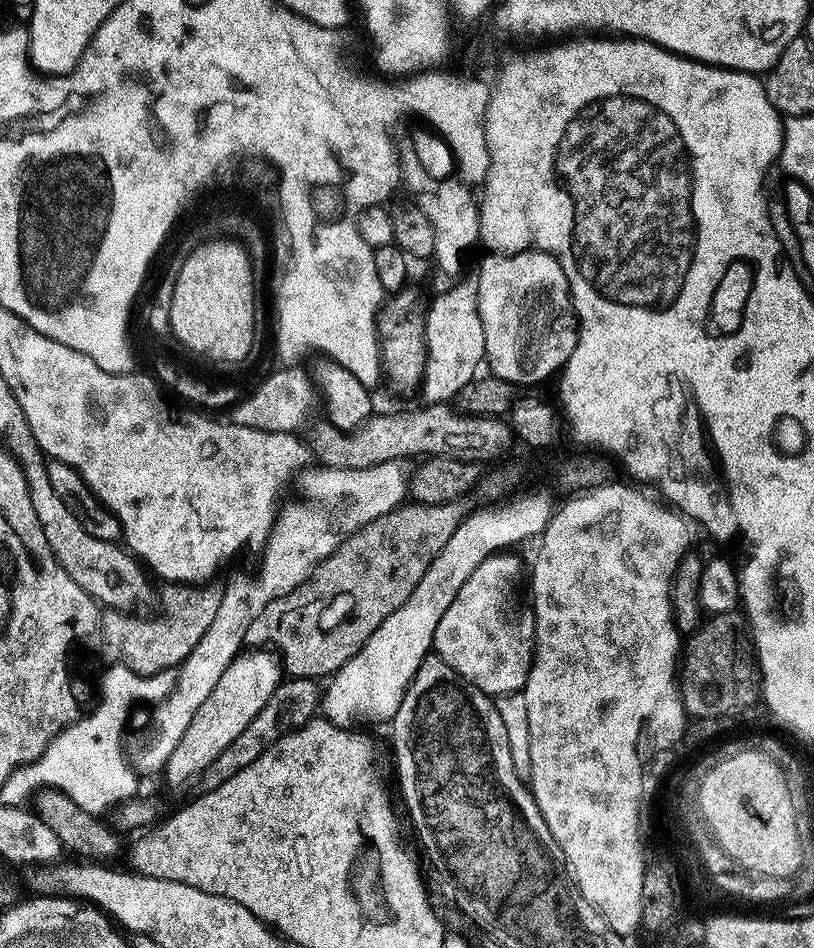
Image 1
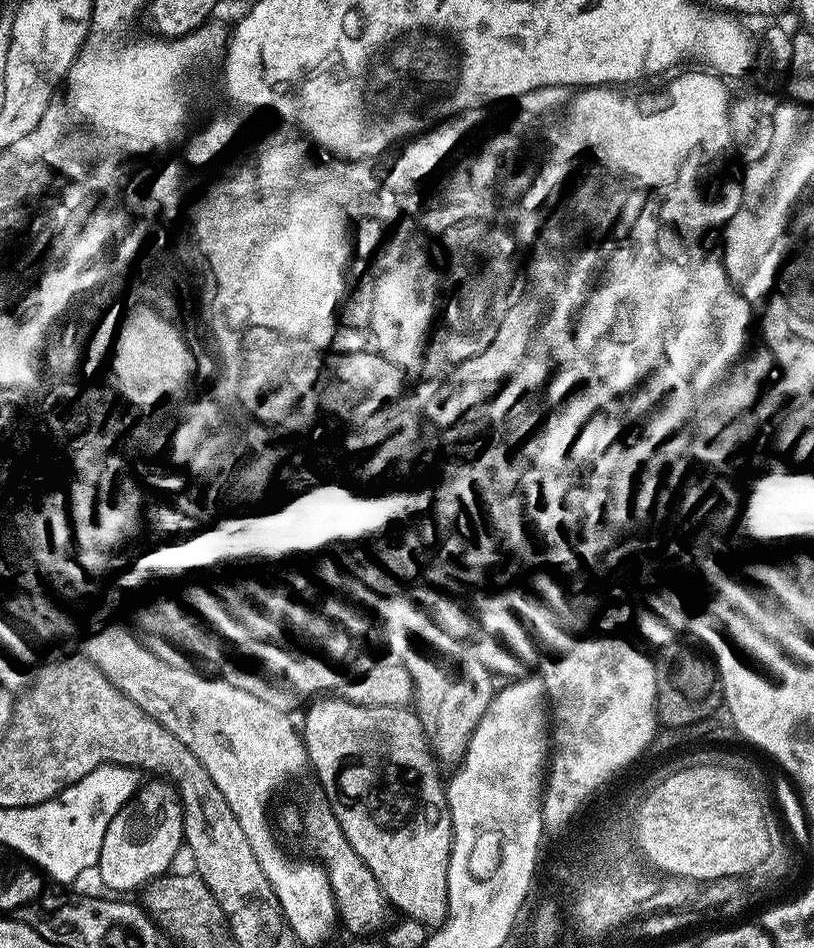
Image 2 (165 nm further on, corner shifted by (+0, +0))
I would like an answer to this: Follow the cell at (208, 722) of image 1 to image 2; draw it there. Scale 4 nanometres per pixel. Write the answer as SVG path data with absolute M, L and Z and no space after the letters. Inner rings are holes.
M148 782L141 787L139 795L117 814L106 831L105 842L98 867L100 880L109 888L109 893L124 894L120 892L139 893L153 880L169 875L173 871L172 863L176 860L180 848L184 843L184 807L180 804L177 789L167 782Z

